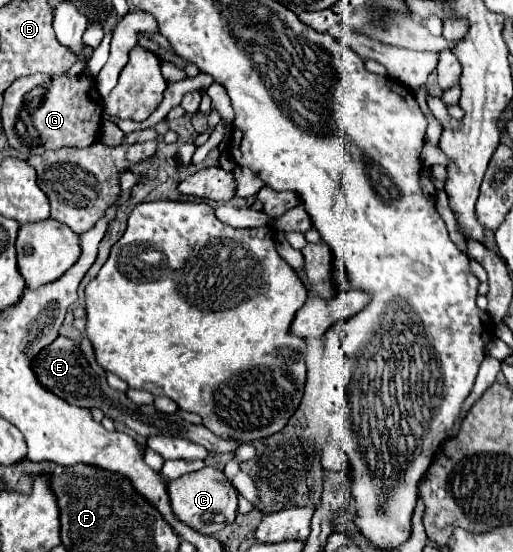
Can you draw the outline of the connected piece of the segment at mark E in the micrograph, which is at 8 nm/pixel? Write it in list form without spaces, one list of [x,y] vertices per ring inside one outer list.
[[[59,335],[51,345],[47,345],[33,361],[31,361],[31,369],[37,377],[37,381],[41,383],[43,389],[51,391],[53,395],[65,399],[67,403],[71,405],[77,405],[77,407],[87,407],[87,409],[93,409],[93,407],[99,407],[105,417],[111,417],[115,421],[121,421],[125,423],[127,427],[131,427],[137,435],[143,435],[143,437],[149,437],[149,435],[179,435],[179,437],[185,437],[193,443],[199,443],[203,445],[207,451],[213,451],[213,453],[235,453],[235,449],[239,447],[237,441],[233,439],[223,439],[223,437],[217,437],[213,431],[209,431],[205,425],[193,425],[193,423],[187,423],[183,421],[177,413],[173,415],[167,415],[167,413],[161,413],[155,409],[155,405],[135,405],[127,393],[121,393],[121,391],[115,391],[107,385],[107,379],[105,375],[97,375],[91,365],[87,363],[83,351],[79,349],[79,345],[75,341],[71,341],[69,337],[63,337]]]

